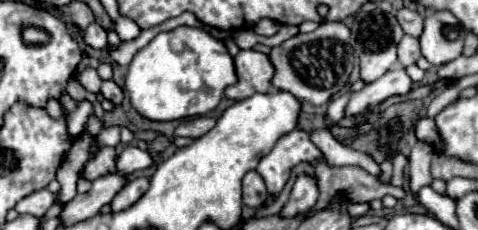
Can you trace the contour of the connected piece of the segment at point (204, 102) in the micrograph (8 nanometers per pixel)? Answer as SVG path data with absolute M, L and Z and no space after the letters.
M180 26L172 32L160 32L146 48L136 52L136 56L130 62L128 74L126 74L126 90L130 94L132 106L150 120L182 120L182 118L194 118L194 116L204 116L212 112L222 96L224 88L236 84L236 66L234 58L226 50L224 42L220 38L214 38L208 30L204 28L190 28L190 26Z

